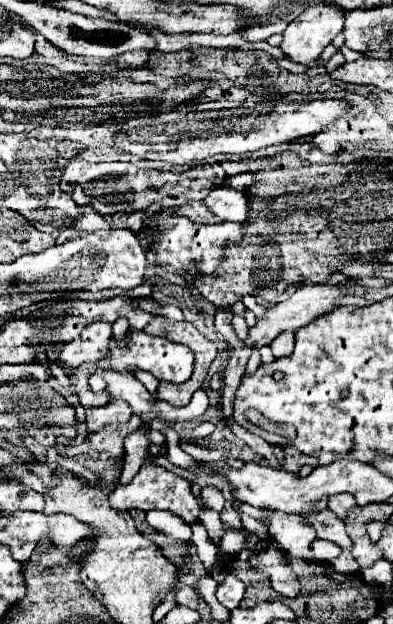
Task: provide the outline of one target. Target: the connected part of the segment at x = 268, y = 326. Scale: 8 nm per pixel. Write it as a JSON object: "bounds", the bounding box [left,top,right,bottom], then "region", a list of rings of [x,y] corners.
{"bounds":[245,276,359,348],"region":[[[347,276],[333,278],[333,280],[327,280],[323,284],[303,284],[303,286],[299,286],[285,302],[279,302],[279,304],[271,306],[263,318],[257,318],[257,324],[253,328],[249,328],[249,338],[245,340],[245,344],[261,348],[265,344],[271,344],[273,338],[279,336],[285,330],[295,332],[297,328],[309,324],[311,320],[317,320],[319,316],[331,312],[347,296],[347,290],[353,290],[357,286],[359,284],[355,280],[351,280],[351,278],[347,278]]]}

